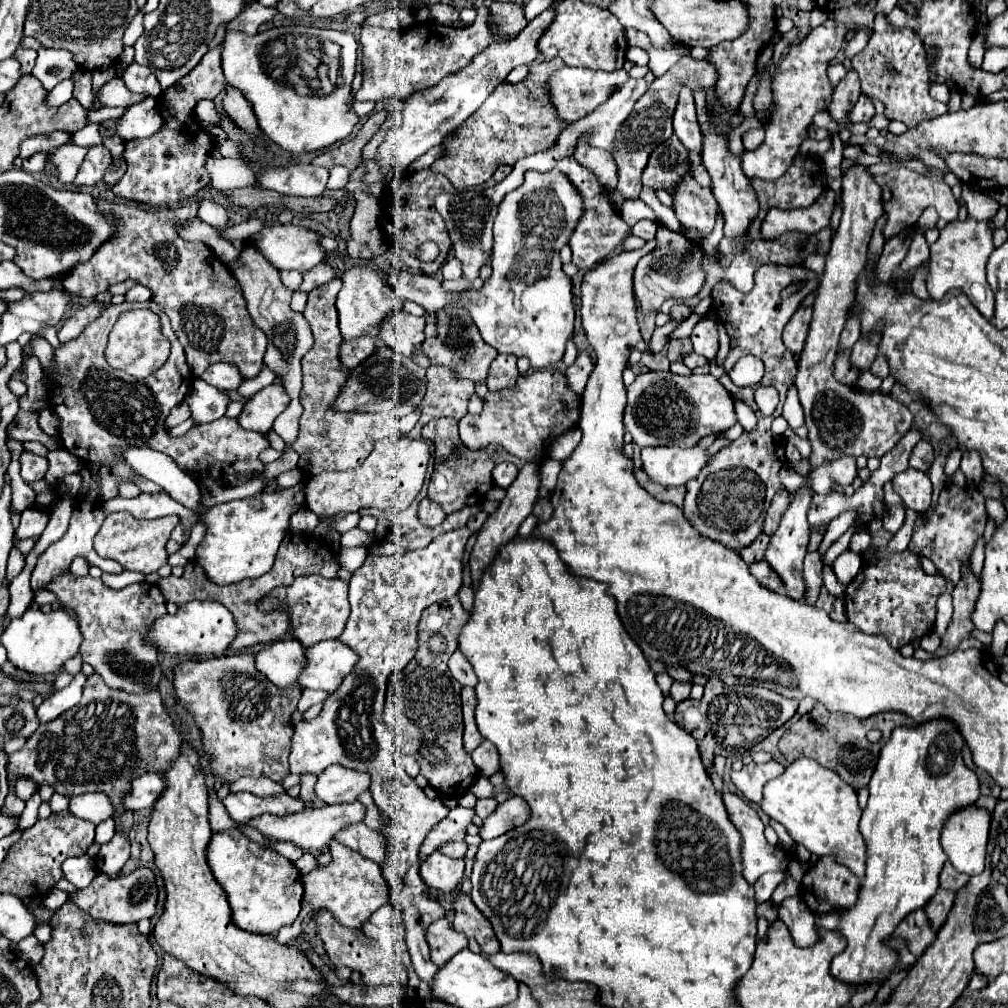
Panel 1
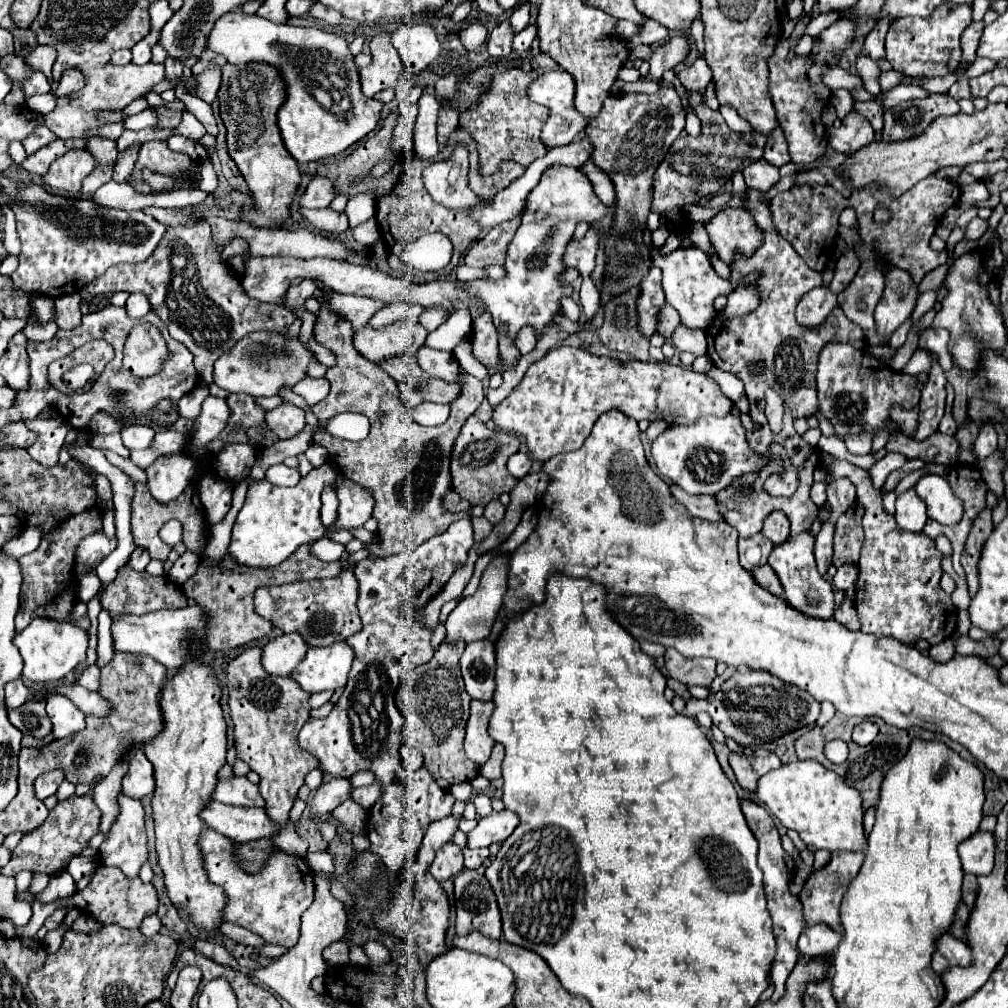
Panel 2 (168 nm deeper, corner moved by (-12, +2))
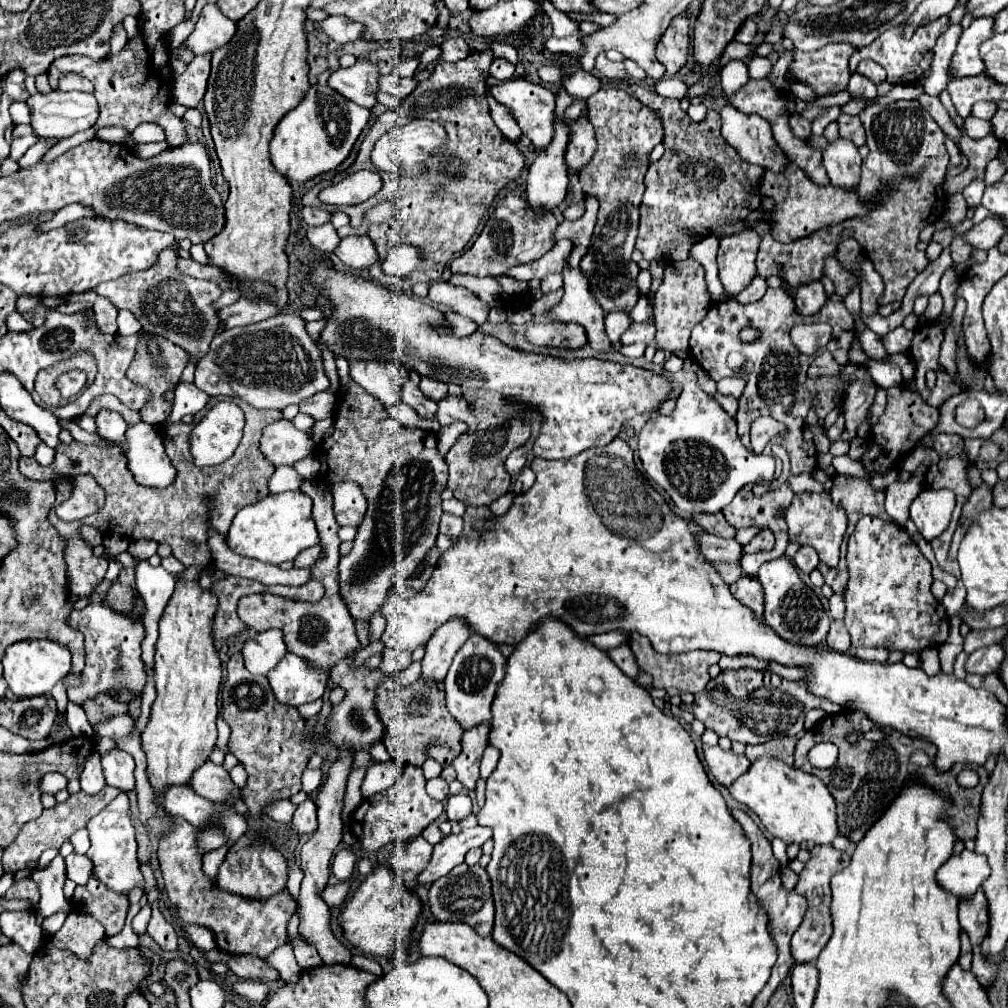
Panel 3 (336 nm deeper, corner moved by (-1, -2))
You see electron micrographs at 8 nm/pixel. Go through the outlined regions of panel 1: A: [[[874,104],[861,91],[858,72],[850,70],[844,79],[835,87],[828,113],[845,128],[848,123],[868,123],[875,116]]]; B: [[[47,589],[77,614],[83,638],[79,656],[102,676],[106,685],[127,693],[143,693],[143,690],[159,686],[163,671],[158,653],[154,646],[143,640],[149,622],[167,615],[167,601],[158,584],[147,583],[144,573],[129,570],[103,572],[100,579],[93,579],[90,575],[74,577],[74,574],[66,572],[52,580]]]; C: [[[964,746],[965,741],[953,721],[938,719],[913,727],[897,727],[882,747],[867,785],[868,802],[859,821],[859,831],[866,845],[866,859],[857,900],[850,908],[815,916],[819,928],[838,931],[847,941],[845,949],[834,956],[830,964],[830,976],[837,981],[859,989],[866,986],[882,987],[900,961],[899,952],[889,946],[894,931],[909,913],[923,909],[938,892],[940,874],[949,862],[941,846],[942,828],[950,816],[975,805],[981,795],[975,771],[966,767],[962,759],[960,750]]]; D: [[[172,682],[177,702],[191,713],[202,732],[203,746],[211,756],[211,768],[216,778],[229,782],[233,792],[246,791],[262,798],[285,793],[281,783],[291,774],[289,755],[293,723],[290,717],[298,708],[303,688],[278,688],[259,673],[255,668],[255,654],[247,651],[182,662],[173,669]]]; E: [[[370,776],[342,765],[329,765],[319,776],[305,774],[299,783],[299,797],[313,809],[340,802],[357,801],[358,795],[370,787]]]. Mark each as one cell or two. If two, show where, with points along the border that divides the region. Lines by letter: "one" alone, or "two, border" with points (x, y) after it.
A: two, border (862, 94), (848, 113), (848, 120), (850, 122)
B: two, border (101, 578), (105, 584), (112, 588), (122, 588), (128, 584), (144, 580)
C: one
D: two, border (230, 784), (240, 776), (267, 776), (280, 784)
E: two, border (317, 776), (313, 787), (314, 794), (327, 804)

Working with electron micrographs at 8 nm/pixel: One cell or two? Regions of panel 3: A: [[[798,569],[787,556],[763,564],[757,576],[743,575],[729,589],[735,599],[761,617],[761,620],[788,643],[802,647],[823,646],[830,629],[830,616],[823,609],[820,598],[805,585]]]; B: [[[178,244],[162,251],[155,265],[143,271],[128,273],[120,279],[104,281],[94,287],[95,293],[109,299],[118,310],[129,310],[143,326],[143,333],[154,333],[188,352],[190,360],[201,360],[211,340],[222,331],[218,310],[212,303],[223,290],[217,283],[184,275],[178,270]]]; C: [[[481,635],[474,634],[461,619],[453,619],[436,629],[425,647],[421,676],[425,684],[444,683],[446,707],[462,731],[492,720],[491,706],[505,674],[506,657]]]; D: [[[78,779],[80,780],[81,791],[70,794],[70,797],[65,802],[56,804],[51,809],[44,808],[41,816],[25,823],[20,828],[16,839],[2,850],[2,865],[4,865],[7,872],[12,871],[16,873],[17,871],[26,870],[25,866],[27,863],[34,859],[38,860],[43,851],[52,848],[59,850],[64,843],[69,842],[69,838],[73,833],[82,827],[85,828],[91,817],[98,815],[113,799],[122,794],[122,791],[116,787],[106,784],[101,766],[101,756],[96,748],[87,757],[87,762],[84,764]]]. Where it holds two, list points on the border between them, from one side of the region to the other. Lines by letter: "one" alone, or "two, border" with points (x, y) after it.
A: two, border (757, 576), (756, 579), (763, 593), (763, 611), (761, 616)
B: one
C: two, border (473, 633), (456, 651), (442, 681)
D: two, border (106, 784), (96, 793), (88, 793), (81, 790)

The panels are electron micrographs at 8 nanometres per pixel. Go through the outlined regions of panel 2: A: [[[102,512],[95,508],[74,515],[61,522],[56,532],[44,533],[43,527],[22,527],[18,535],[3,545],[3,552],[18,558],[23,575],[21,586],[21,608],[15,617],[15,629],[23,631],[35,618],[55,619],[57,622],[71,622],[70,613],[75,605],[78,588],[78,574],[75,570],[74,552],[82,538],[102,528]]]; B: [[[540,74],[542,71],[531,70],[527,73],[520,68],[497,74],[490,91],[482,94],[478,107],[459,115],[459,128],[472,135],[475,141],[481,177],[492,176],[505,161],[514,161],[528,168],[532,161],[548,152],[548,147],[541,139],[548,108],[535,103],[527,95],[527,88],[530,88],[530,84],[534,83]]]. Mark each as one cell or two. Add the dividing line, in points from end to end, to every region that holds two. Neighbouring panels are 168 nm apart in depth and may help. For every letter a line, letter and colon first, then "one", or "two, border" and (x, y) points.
A: two, border (44, 533), (33, 550), (18, 558)
B: one

